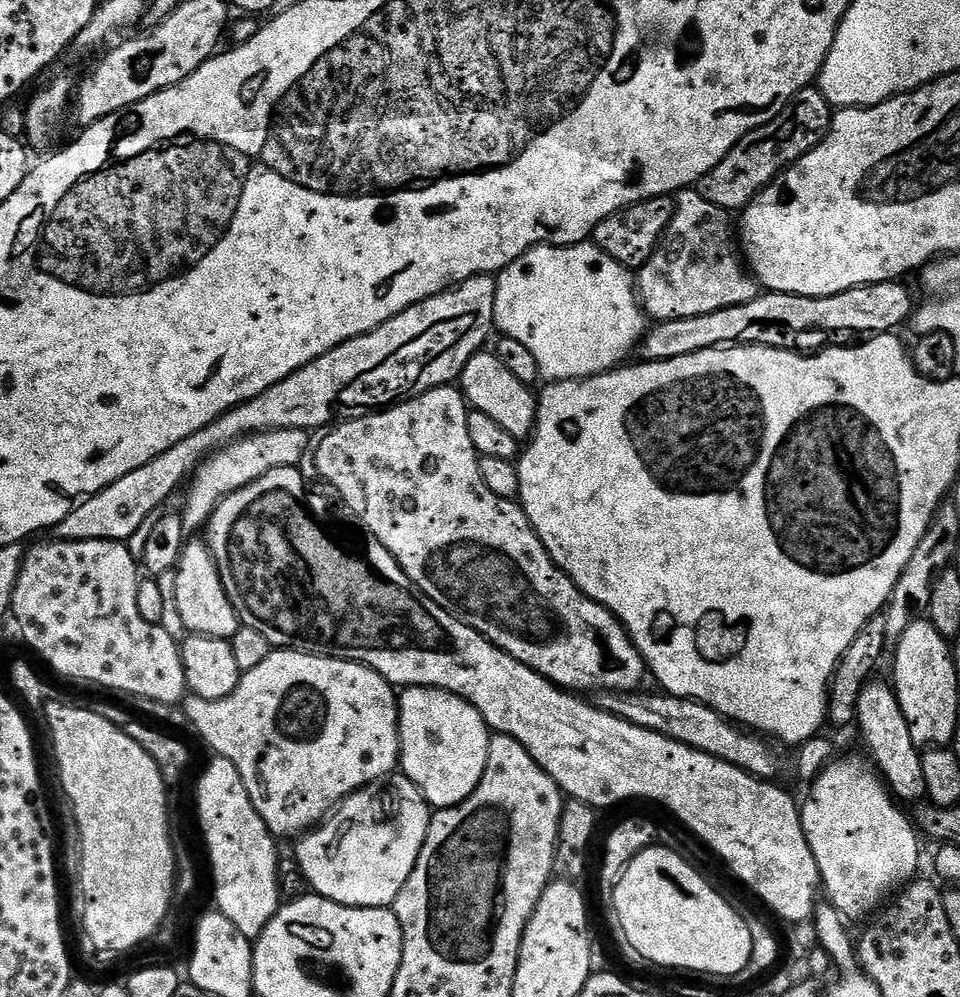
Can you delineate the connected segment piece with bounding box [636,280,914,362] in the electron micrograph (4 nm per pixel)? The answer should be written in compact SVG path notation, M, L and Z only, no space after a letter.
M887 280L886 282L878 282L877 284L867 284L866 286L854 286L850 290L842 290L842 294L830 294L829 296L795 296L794 294L786 294L785 292L769 292L758 294L748 303L743 303L742 306L726 307L725 310L714 311L712 314L698 315L697 318L682 318L674 320L659 321L655 323L646 333L640 343L637 345L637 357L644 362L650 361L666 361L670 358L684 357L686 354L701 352L704 349L717 348L728 346L736 343L759 343L760 324L777 324L780 328L789 328L792 332L868 332L864 334L892 334L909 323L914 311L914 303L912 304L912 292L900 280Z

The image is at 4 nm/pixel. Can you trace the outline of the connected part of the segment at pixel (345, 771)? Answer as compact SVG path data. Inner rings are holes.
M274 650L270 658L266 658L266 662L261 662L255 670L241 675L234 694L226 694L224 700L207 700L189 695L183 701L182 707L190 728L193 728L216 751L213 753L219 759L229 760L234 770L242 774L242 782L250 794L250 802L254 802L254 810L258 810L262 822L266 822L266 826L276 838L281 838L280 836L296 838L317 827L351 792L356 792L383 776L393 775L400 763L400 710L397 693L393 685L381 678L376 671L364 664L355 664L353 660L335 660L329 656L315 656L309 652Z

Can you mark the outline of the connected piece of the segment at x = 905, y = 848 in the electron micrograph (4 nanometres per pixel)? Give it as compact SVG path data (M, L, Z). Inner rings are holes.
M863 755L860 756L833 759L811 781L809 788L812 789L809 790L804 804L802 800L800 808L802 830L818 862L823 891L828 891L827 899L832 907L848 922L860 920L863 916L871 917L893 893L903 889L917 875L916 867L920 864L921 837L909 813L907 816L900 812L901 805L894 802L894 797L888 791L880 773Z

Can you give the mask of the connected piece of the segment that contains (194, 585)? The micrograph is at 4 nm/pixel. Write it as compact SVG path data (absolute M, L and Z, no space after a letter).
M192 538L180 552L180 561L175 567L177 576L176 602L189 633L210 638L231 640L242 627L238 614L222 586L222 578L207 543L200 538Z

